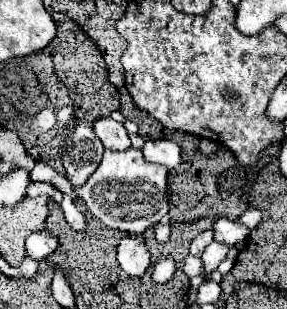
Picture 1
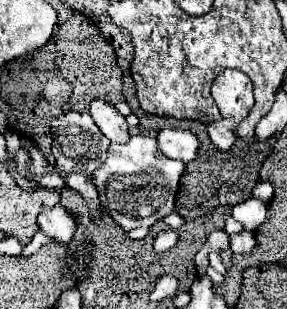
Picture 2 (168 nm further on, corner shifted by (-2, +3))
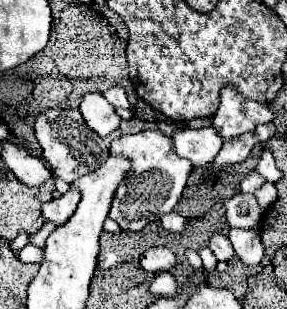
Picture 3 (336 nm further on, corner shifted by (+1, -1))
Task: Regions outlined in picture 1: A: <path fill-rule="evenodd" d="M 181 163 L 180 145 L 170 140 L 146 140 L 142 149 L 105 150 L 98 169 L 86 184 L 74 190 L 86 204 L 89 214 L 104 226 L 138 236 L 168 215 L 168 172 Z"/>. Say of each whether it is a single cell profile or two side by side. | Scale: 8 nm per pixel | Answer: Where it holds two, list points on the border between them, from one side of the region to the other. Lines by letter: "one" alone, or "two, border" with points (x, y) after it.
A: two, border (141, 149), (141, 154), (146, 161), (161, 164), (168, 169)

